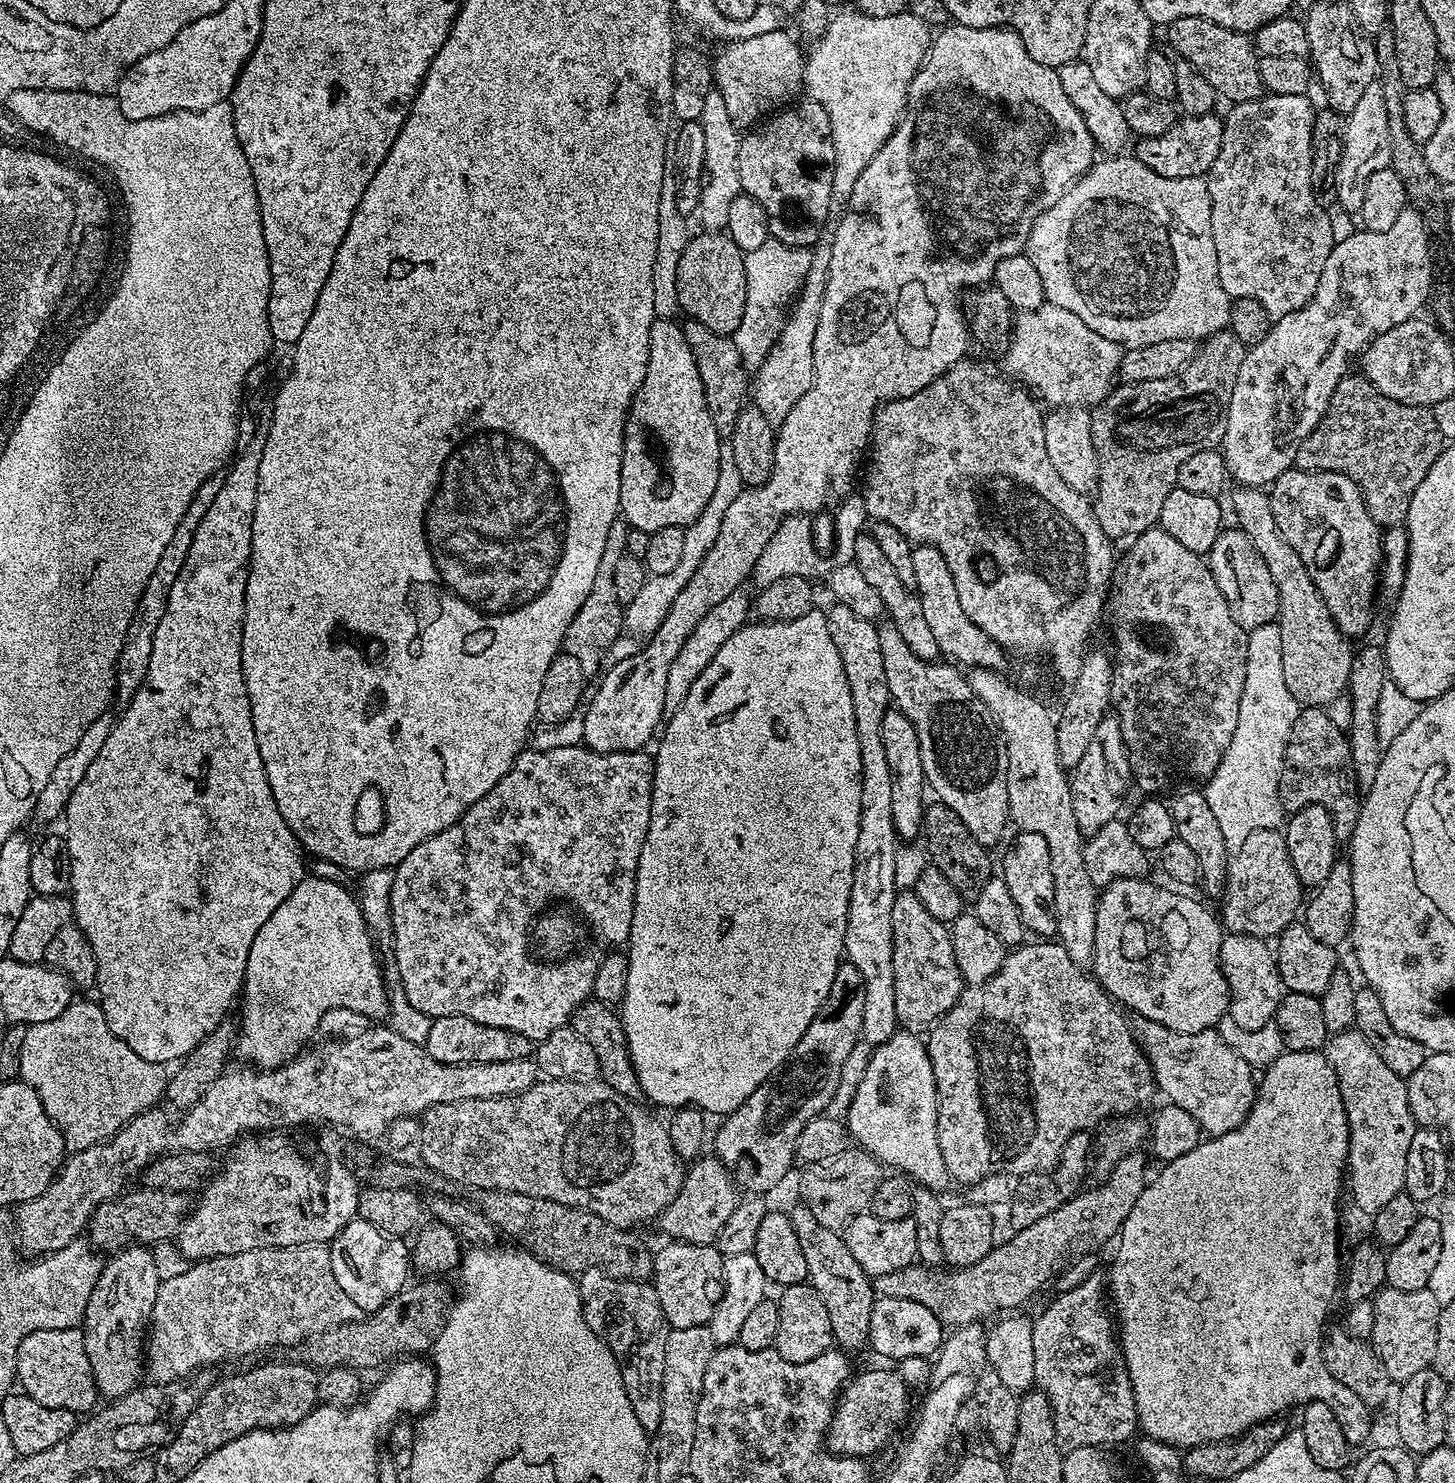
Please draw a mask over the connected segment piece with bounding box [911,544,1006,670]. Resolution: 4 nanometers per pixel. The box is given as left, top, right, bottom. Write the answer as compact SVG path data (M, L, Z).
M919 544L911 549L911 560L914 582L916 583L914 592L922 606L922 614L926 618L926 623L930 626L930 634L934 634L934 642L938 642L941 653L945 657L953 656L953 658L948 658L955 661L957 665L965 666L964 664L968 664L967 667L969 669L986 668L989 670L1000 670L1000 667L1004 664L1004 656L1006 657L1005 649L1001 648L999 644L995 644L989 636L985 635L982 630L978 630L966 618L962 606L958 606L958 596L954 590L954 580L950 578L950 570L942 556L938 554L938 550L934 550L927 544Z

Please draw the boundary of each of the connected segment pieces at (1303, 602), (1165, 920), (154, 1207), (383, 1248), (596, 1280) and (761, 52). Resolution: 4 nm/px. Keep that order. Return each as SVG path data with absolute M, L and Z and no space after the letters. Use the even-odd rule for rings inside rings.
M1243 486L1235 489L1232 496L1232 512L1236 515L1235 523L1241 532L1250 538L1254 550L1266 562L1266 570L1270 570L1270 578L1274 578L1274 586L1278 586L1278 623L1282 634L1282 674L1286 678L1286 690L1295 698L1297 704L1305 708L1324 708L1332 704L1348 691L1348 679L1351 676L1354 648L1351 648L1349 637L1338 630L1330 610L1326 610L1326 602L1322 602L1322 594L1318 594L1318 586L1310 578L1310 570L1302 566L1302 558L1292 552L1292 548L1282 538L1278 530L1278 522L1274 522L1272 502L1269 493L1264 490L1253 490Z
M1143 879L1115 880L1107 888L1099 893L1096 902L1096 921L1094 922L1094 946L1092 947L1091 971L1096 971L1095 979L1101 988L1117 1005L1125 1004L1136 1016L1145 1016L1148 1020L1166 1026L1175 1032L1205 1032L1208 1028L1216 1028L1221 1019L1226 1016L1228 1010L1227 980L1220 969L1219 948L1222 939L1222 924L1216 920L1196 900L1191 900L1191 895L1171 892L1160 887L1159 883L1143 884Z
M137 1188L137 1192L129 1191L115 1200L107 1200L94 1210L86 1229L87 1239L93 1245L105 1244L111 1250L119 1250L135 1244L155 1246L179 1237L180 1228L190 1211L189 1197L182 1192L167 1192L161 1188Z
M354 1219L330 1241L328 1253L330 1254L330 1266L334 1266L334 1278L338 1278L338 1286L361 1310L361 1313L371 1314L379 1310L390 1298L394 1298L409 1283L410 1277L410 1248L403 1239L387 1236L385 1232L379 1232L370 1222L362 1219Z
M597 1268L579 1273L578 1287L586 1326L590 1326L593 1334L614 1354L634 1418L642 1422L645 1432L656 1432L658 1422L662 1422L662 1374L670 1331L656 1301L656 1293L647 1283L619 1280Z
M784 30L728 42L723 48L724 53L714 60L714 88L726 101L726 111L736 128L751 129L762 117L801 95L806 56Z

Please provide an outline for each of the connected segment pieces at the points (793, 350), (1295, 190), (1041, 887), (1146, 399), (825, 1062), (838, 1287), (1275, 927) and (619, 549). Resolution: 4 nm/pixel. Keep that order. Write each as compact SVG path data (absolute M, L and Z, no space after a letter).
M824 236L824 240L818 240L811 249L811 254L812 261L804 279L804 287L801 288L789 311L783 330L770 346L770 352L766 354L764 361L754 372L755 406L773 426L779 425L780 421L786 418L786 414L790 414L794 402L798 402L798 398L802 398L802 394L806 394L806 390L810 390L812 385L814 330L818 330L818 314L830 266L828 236Z
M1265 94L1256 100L1232 104L1228 116L1223 117L1224 133L1218 158L1214 158L1210 170L1206 173L1210 190L1210 230L1214 238L1214 250L1218 254L1218 278L1222 282L1222 290L1226 290L1230 298L1245 296L1262 302L1262 306L1266 306L1273 318L1285 316L1307 306L1318 286L1318 278L1322 278L1322 266L1326 266L1326 258L1330 258L1330 250L1338 239L1337 233L1332 233L1332 220L1324 213L1327 212L1325 205L1318 199L1312 178L1312 123L1317 109L1312 108L1310 101L1308 96L1302 94Z
M1020 832L1017 840L1008 848L1004 856L1002 875L1006 882L1006 890L1010 890L1010 898L1014 898L1014 906L1018 906L1018 914L1022 918L1025 929L1036 938L1052 938L1056 936L1056 915L1054 914L1054 874L1050 874L1050 858L1046 850L1046 842L1029 832Z
M1231 330L1215 332L1203 341L1196 357L1178 375L1158 382L1124 384L1109 392L1101 404L1091 409L1092 442L1098 460L1098 479L1094 489L1096 500L1093 499L1091 505L1109 540L1127 541L1140 536L1147 528L1157 527L1162 502L1166 502L1166 494L1176 487L1182 462L1198 454L1198 450L1216 448L1223 441L1230 394L1234 394L1234 382L1238 382L1238 370L1242 370L1245 351L1246 346L1238 342Z
M841 962L834 974L830 994L818 1010L814 1022L806 1026L806 1034L792 1051L779 1072L772 1075L738 1110L727 1113L716 1132L714 1156L732 1175L732 1182L744 1194L764 1194L776 1188L784 1175L794 1168L798 1134L806 1130L806 1122L827 1109L838 1078L842 1078L842 1065L850 1050L860 1040L862 1030L862 1002L864 983L854 965Z
M797 1206L790 1212L794 1234L798 1234L798 1243L802 1245L802 1254L806 1254L807 1283L822 1298L826 1306L826 1315L830 1317L830 1330L837 1349L853 1354L868 1344L870 1334L870 1310L874 1303L874 1284L866 1275L854 1256L844 1245L843 1235L839 1231L822 1226L814 1214L803 1206Z
M1272 828L1250 834L1250 838L1246 838L1246 842L1242 842L1242 850L1235 852L1228 862L1228 882L1224 885L1222 897L1222 903L1224 903L1223 927L1234 935L1259 938L1279 937L1280 933L1295 921L1292 919L1295 918L1296 911L1298 913L1301 911L1300 892L1302 893L1302 885L1298 876L1294 874L1283 835Z
M617 518L608 535L606 550L602 554L602 562L598 566L598 574L594 578L594 586L590 590L586 602L582 602L578 614L574 614L564 635L563 651L570 658L574 658L574 662L578 662L581 671L588 678L592 678L596 671L598 671L597 673L601 671L600 663L605 663L609 648L612 647L615 640L620 639L624 628L624 608L614 594L614 565L618 562L618 558L626 555L628 534L629 529L623 519Z

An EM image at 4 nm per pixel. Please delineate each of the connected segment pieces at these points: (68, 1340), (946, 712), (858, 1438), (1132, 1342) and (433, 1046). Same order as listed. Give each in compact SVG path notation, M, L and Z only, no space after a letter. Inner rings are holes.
M79 1327L34 1330L22 1337L20 1345L16 1347L14 1376L18 1384L24 1387L21 1388L23 1395L34 1398L34 1402L42 1402L42 1406L70 1410L77 1414L91 1413L97 1407L94 1374L86 1354L84 1333Z
M891 622L881 623L876 634L882 652L882 670L886 670L886 686L891 703L895 711L901 712L910 720L918 734L918 750L922 750L925 785L931 791L932 788L936 791L935 799L963 822L966 830L977 842L991 846L1003 834L1004 827L1009 827L1010 817L1002 748L994 735L990 717L984 711L984 704L976 697L974 690L970 690L965 673L959 667L948 662L919 660L902 642L898 630Z
M876 1368L858 1376L849 1379L841 1391L832 1420L828 1423L826 1448L833 1456L869 1458L895 1434L896 1427L908 1412L910 1388L899 1380L895 1371L883 1372Z
M1285 1051L1277 1060L1273 1059L1267 1067L1268 1073L1264 1076L1264 1081L1261 1079L1258 1084L1258 1095L1255 1104L1252 1105L1252 1110L1247 1119L1244 1120L1244 1125L1241 1128L1236 1128L1235 1131L1228 1133L1223 1137L1208 1138L1200 1143L1194 1150L1190 1150L1190 1154L1182 1154L1182 1158L1169 1160L1163 1165L1164 1168L1160 1173L1153 1175L1151 1179L1145 1183L1142 1194L1138 1198L1138 1202L1134 1202L1134 1210L1130 1210L1130 1214L1126 1218L1126 1222L1120 1227L1118 1233L1118 1241L1120 1245L1116 1248L1116 1257L1112 1260L1112 1265L1108 1268L1108 1276L1106 1275L1106 1292L1110 1297L1110 1308L1114 1313L1115 1323L1118 1325L1118 1347L1122 1357L1124 1369L1128 1372L1130 1386L1134 1392L1134 1402L1136 1403L1136 1418L1138 1428L1147 1439L1156 1440L1159 1444L1168 1444L1169 1447L1177 1450L1189 1450L1199 1447L1200 1444L1215 1444L1217 1442L1228 1442L1233 1438L1239 1438L1249 1430L1256 1427L1257 1424L1263 1424L1279 1417L1279 1412L1284 1412L1292 1403L1297 1406L1305 1404L1321 1403L1327 1406L1332 1411L1334 1418L1338 1419L1338 1424L1342 1427L1342 1432L1346 1436L1346 1440L1351 1447L1364 1443L1372 1432L1372 1415L1368 1404L1362 1402L1362 1398L1354 1393L1354 1390L1347 1389L1342 1383L1333 1383L1330 1370L1324 1368L1324 1346L1322 1341L1326 1336L1326 1327L1324 1323L1328 1320L1328 1311L1332 1308L1332 1299L1338 1296L1338 1289L1342 1284L1342 1258L1340 1262L1340 1188L1346 1184L1346 1165L1348 1162L1348 1119L1346 1118L1346 1110L1342 1106L1342 1094L1338 1090L1338 1082L1334 1070L1328 1065L1327 1055L1315 1052L1290 1052ZM1296 1376L1300 1376L1300 1380L1304 1383L1304 1392L1296 1392Z
M437 1016L431 1021L428 1033L422 1038L422 1045L430 1057L448 1064L484 1064L514 1062L515 1059L529 1059L534 1052L533 1041L527 1040L514 1030L498 1026L486 1026L465 1016Z

